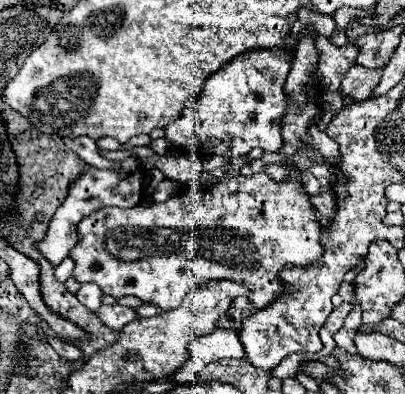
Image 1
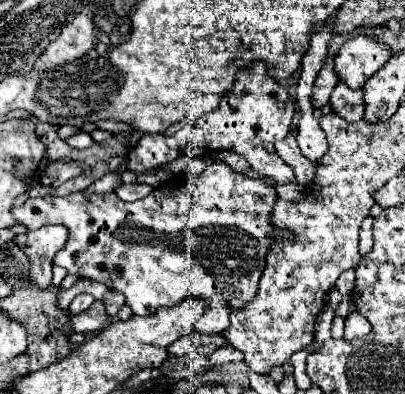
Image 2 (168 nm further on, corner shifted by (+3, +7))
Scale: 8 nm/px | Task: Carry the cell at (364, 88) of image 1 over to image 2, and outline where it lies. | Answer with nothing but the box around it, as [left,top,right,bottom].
[330,84,364,122]

